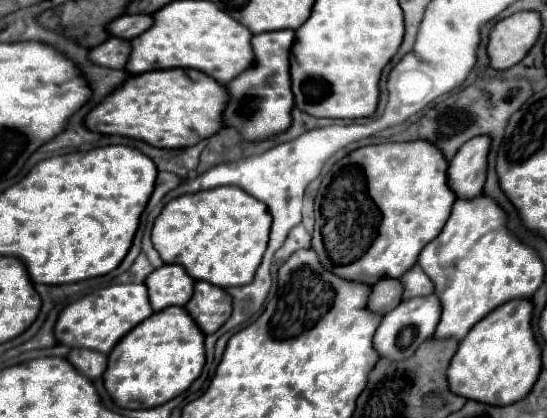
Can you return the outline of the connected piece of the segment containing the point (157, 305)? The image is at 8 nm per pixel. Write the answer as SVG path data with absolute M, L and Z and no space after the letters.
M164 264L162 268L154 270L146 278L146 286L150 304L156 312L168 306L184 306L194 292L194 280L182 266L176 264Z

